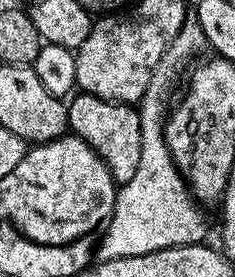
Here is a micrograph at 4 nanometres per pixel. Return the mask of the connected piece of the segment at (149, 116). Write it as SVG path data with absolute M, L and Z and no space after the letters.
M187 16L176 39L166 48L166 54L155 67L150 86L146 88L146 93L137 106L142 140L140 163L136 167L136 175L132 175L132 179L128 179L128 183L118 190L112 223L96 249L98 261L148 255L152 251L160 251L173 245L197 245L207 240L203 206L191 193L190 186L182 178L181 171L174 166L174 160L166 146L164 132L168 106L172 101L170 92L173 91L182 68L184 73L187 66L195 60L193 57L201 49L206 48L204 31L200 31L200 23L194 16Z

